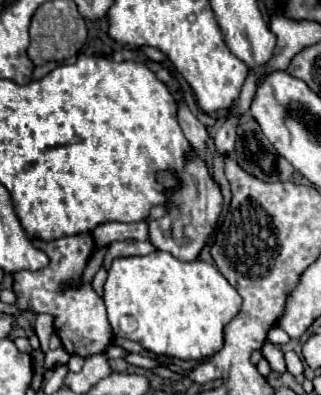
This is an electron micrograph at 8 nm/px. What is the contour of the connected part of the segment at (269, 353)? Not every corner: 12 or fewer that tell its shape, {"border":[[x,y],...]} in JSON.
{"border":[[271,341],[261,353],[273,371],[285,371],[283,351]]}

